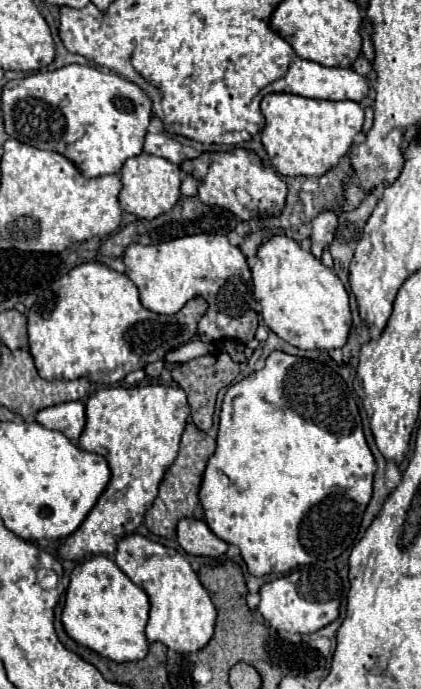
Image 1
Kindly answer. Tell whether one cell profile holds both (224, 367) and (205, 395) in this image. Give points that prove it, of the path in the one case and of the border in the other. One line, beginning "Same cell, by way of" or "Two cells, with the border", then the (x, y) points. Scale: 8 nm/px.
Same cell, by way of (218, 379)

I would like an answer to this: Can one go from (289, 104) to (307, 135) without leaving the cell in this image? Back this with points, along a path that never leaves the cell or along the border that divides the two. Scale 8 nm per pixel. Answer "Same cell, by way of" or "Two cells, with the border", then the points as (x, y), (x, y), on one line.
Same cell, by way of (303, 115)

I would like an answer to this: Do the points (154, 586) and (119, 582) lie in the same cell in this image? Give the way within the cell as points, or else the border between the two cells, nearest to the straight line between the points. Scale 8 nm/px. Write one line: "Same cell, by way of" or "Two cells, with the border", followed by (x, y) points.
Two cells, with the border (113, 557), (117, 567), (133, 583), (139, 584), (149, 596), (150, 609), (146, 636), (150, 642)

